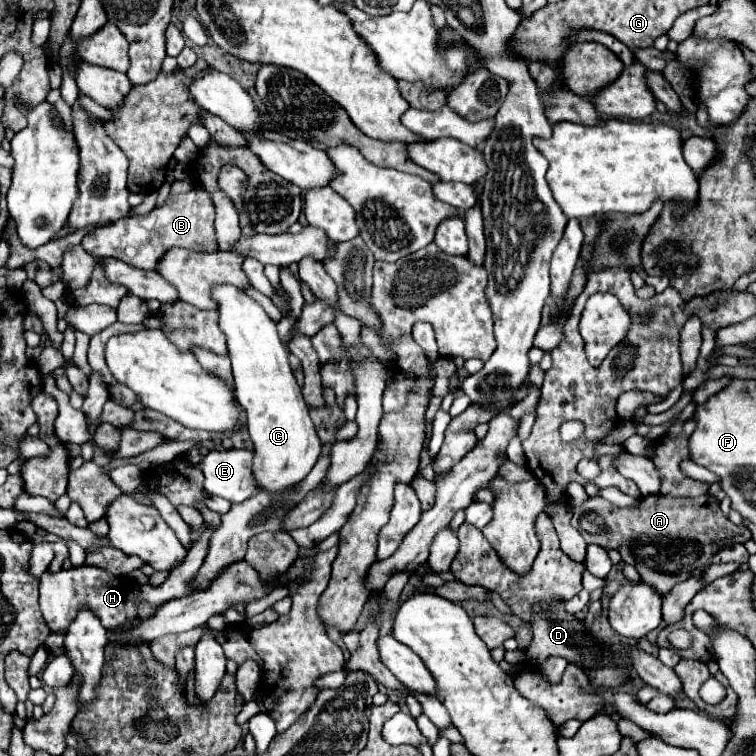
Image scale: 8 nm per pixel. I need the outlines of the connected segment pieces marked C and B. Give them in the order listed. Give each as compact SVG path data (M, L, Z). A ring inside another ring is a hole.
M230 284L216 286L212 298L218 300L220 328L228 340L236 400L248 412L248 432L254 442L254 480L258 490L282 492L308 476L322 454L322 442L308 416L300 386L290 370L288 350L280 342L276 324L268 318L264 308L246 292Z
M192 188L186 194L168 196L162 206L156 206L146 216L116 220L114 224L92 230L88 236L84 236L82 246L94 258L98 256L116 258L134 268L144 268L144 270L156 270L160 256L174 246L184 246L200 252L218 252L214 238L212 200L208 198L208 192L204 192L204 188Z

